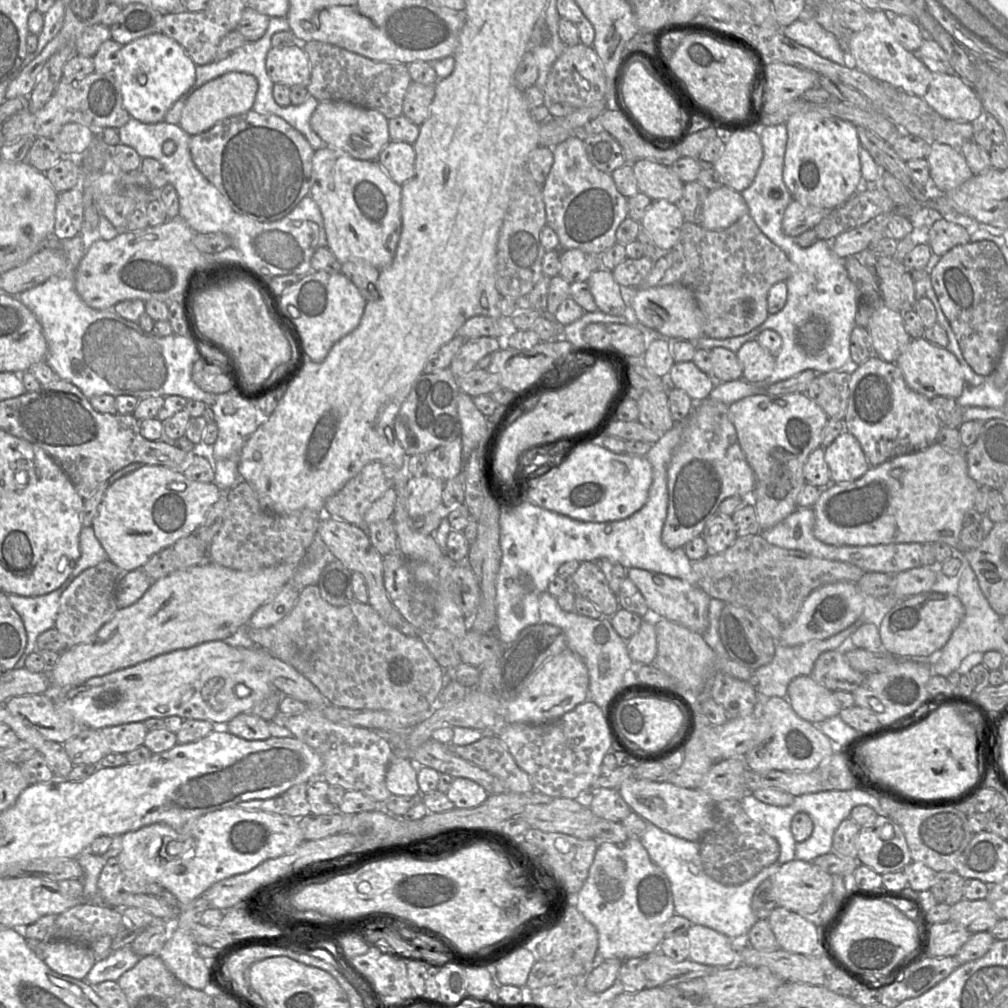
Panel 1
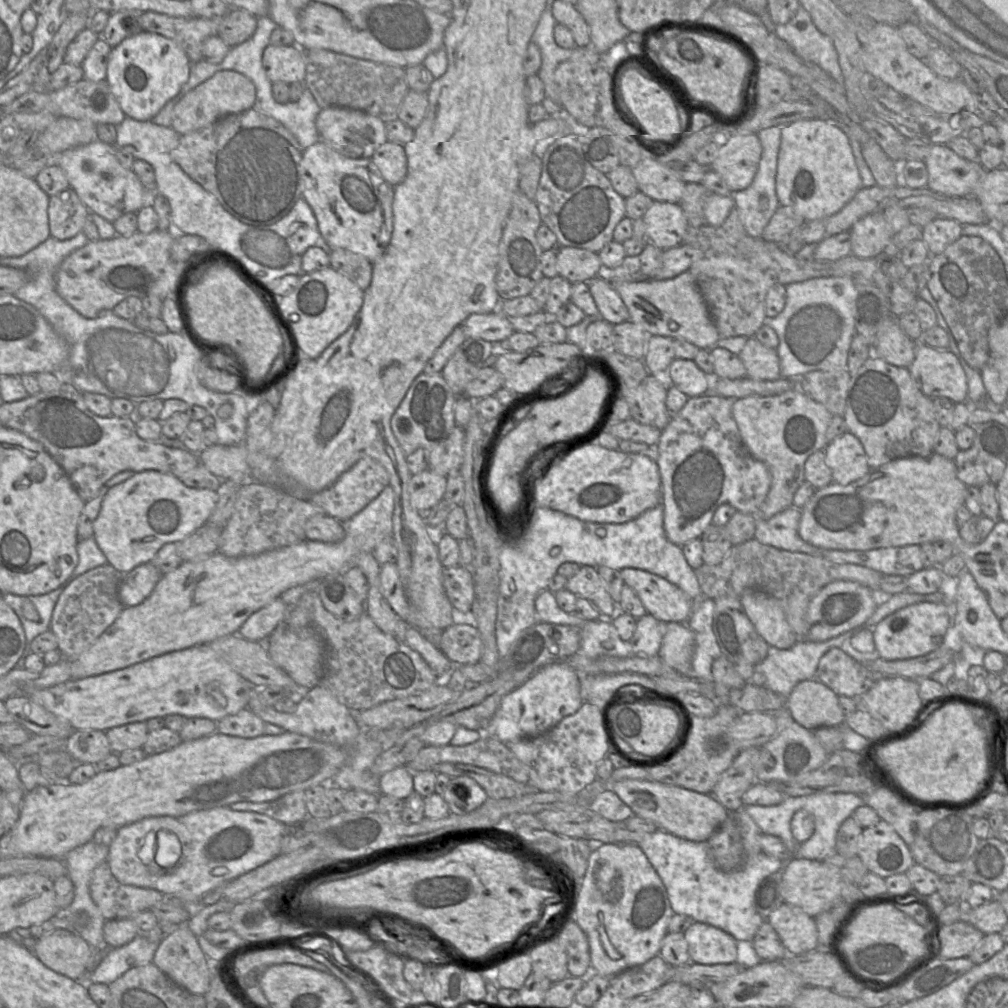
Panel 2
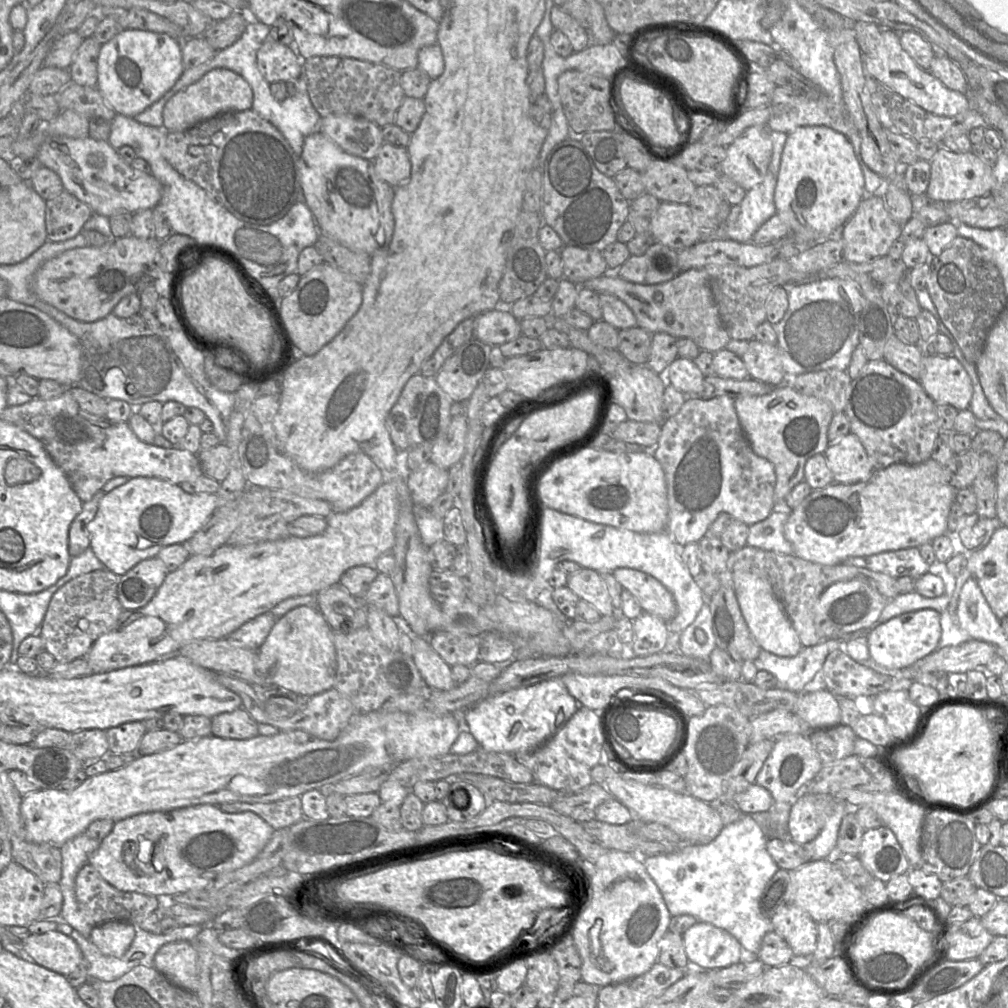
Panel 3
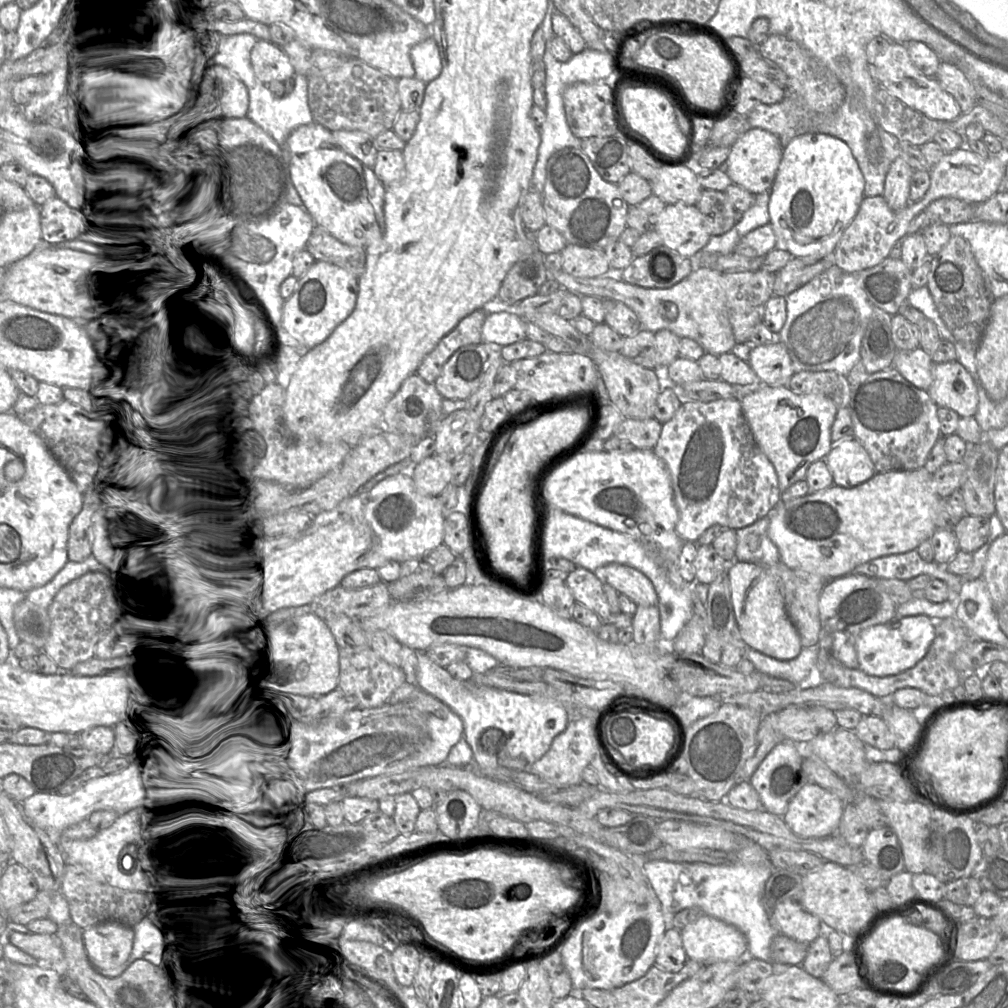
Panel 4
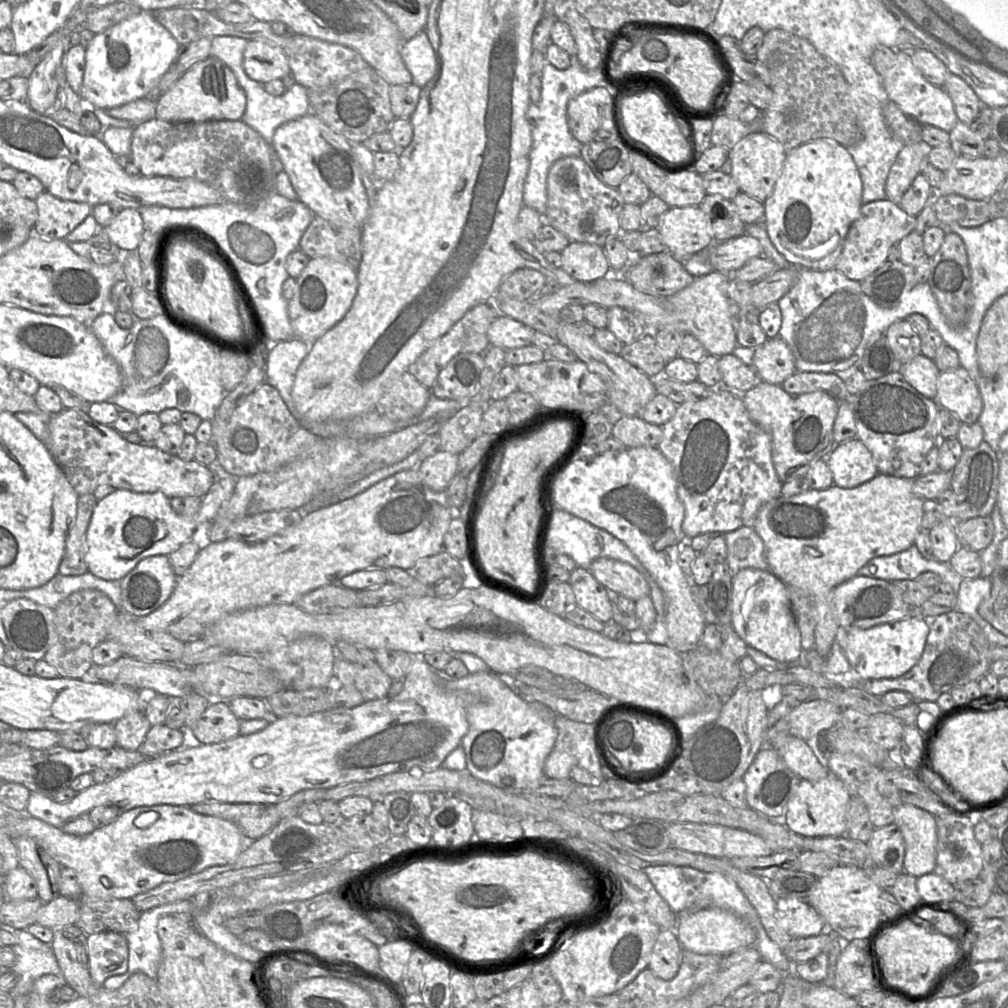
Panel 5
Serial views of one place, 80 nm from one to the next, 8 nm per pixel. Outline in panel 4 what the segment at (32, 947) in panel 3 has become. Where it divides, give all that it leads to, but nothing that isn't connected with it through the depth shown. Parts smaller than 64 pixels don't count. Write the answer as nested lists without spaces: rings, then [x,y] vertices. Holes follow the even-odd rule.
[[[11,931],[8,942],[64,977],[66,962],[60,941],[55,934],[22,934]]]

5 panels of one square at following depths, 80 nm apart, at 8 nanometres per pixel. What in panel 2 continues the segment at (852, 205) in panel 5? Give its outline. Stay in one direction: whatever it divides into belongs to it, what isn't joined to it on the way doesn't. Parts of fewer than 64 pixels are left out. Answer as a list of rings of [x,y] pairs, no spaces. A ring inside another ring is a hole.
[[[804,119],[783,127],[776,174],[781,206],[791,207],[806,221],[822,219],[840,211],[862,187],[849,137],[833,120]]]

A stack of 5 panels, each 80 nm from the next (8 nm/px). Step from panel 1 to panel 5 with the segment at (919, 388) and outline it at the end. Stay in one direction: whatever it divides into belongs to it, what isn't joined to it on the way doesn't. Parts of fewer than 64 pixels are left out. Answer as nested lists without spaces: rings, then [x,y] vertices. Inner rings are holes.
[[[963,367],[940,372],[934,399],[940,408],[953,413],[961,423],[978,421],[983,402],[977,384]]]

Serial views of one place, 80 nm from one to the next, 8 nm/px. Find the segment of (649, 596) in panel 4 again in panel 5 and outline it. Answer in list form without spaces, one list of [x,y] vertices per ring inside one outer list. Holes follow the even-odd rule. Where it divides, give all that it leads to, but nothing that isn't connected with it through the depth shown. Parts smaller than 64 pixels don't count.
[[[597,558],[588,569],[609,593],[616,593],[634,601],[650,594],[647,579],[626,562],[611,558]]]

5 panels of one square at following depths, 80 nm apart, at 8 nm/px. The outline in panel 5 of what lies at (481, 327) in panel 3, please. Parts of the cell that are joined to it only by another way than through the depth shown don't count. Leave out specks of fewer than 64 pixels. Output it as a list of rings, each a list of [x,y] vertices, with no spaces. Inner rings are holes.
[[[500,314],[490,324],[487,336],[490,346],[511,350],[533,344],[534,332],[529,326]]]

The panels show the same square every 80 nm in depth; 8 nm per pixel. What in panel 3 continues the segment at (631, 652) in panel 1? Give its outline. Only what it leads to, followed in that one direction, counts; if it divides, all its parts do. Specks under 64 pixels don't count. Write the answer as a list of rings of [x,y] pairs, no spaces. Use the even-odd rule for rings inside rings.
[[[647,612],[633,620],[634,639],[631,652],[636,656],[649,656],[667,649],[669,630],[667,622]]]

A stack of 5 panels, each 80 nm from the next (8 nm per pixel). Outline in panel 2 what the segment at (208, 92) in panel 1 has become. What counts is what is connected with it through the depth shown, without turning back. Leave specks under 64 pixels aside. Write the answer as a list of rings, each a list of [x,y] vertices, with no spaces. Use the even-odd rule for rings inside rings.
[[[222,70],[190,90],[175,105],[171,127],[179,134],[188,134],[205,128],[221,117],[248,110],[256,99],[255,85],[245,75],[234,70]]]

